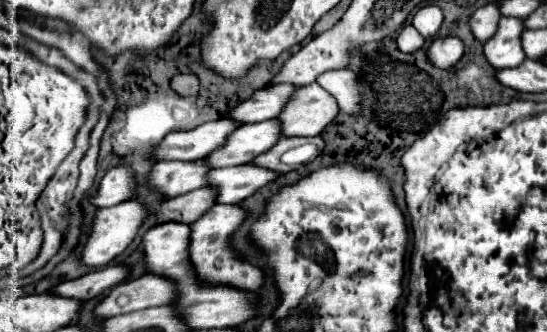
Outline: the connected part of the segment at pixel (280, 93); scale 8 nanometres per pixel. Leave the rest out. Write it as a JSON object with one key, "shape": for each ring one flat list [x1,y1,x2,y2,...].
{"shape":[[272,84,268,88,256,90,254,96,240,106,236,106,228,116,240,122,262,122,270,118,278,118,280,110,288,104,290,94,300,90,300,86,288,86,288,84]]}

